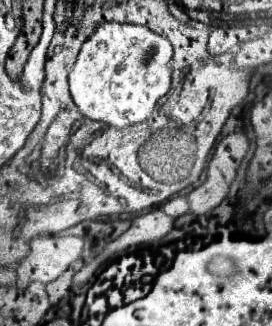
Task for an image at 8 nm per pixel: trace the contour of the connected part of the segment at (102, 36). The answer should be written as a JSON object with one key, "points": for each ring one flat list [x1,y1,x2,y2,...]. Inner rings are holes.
{"points":[[104,21,84,41,70,69,70,97,78,111,112,127,130,127,146,121,160,97,170,91,172,45,166,37,142,25]]}

